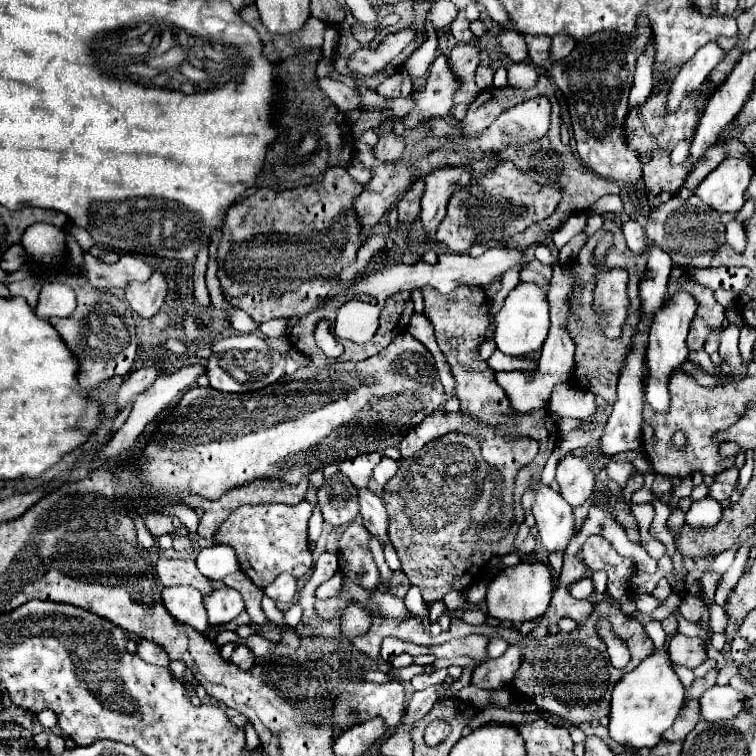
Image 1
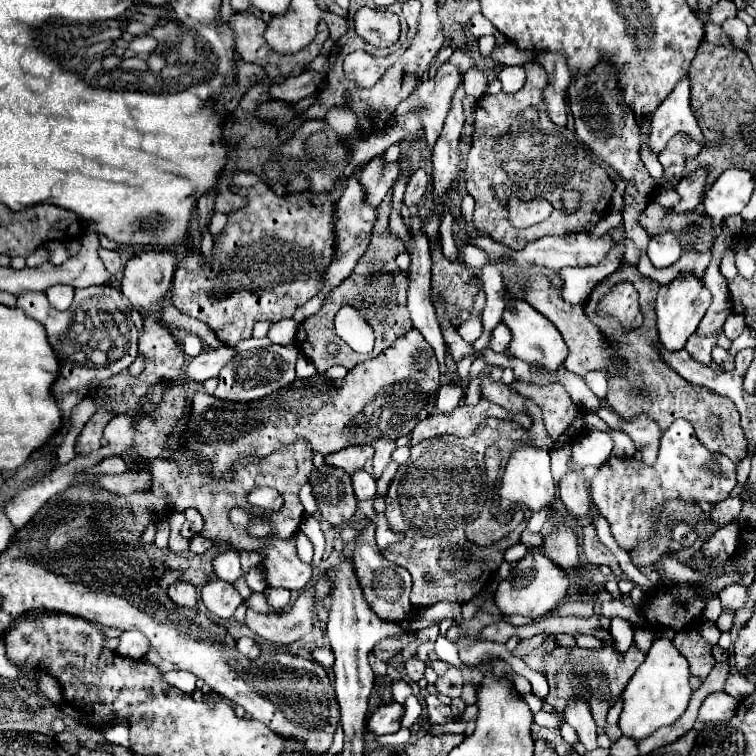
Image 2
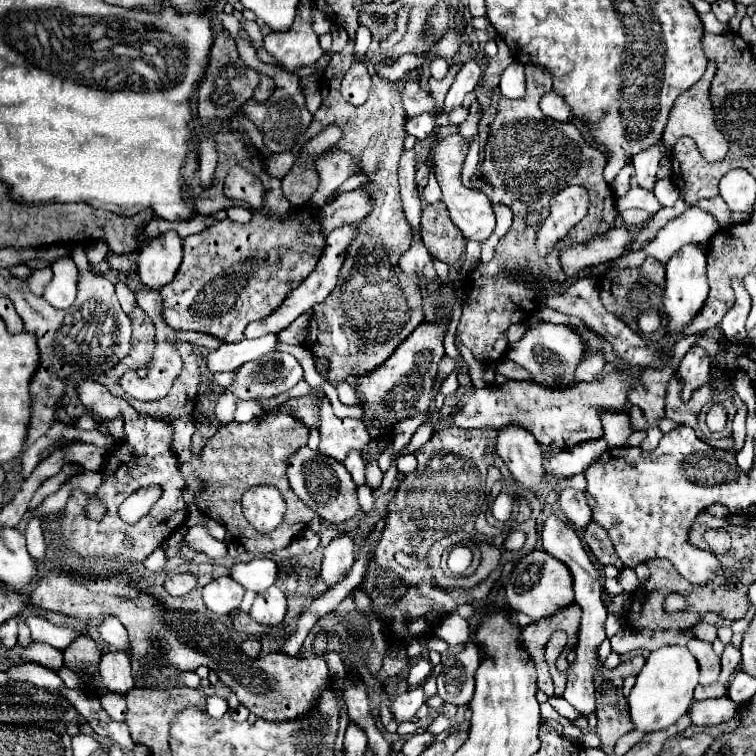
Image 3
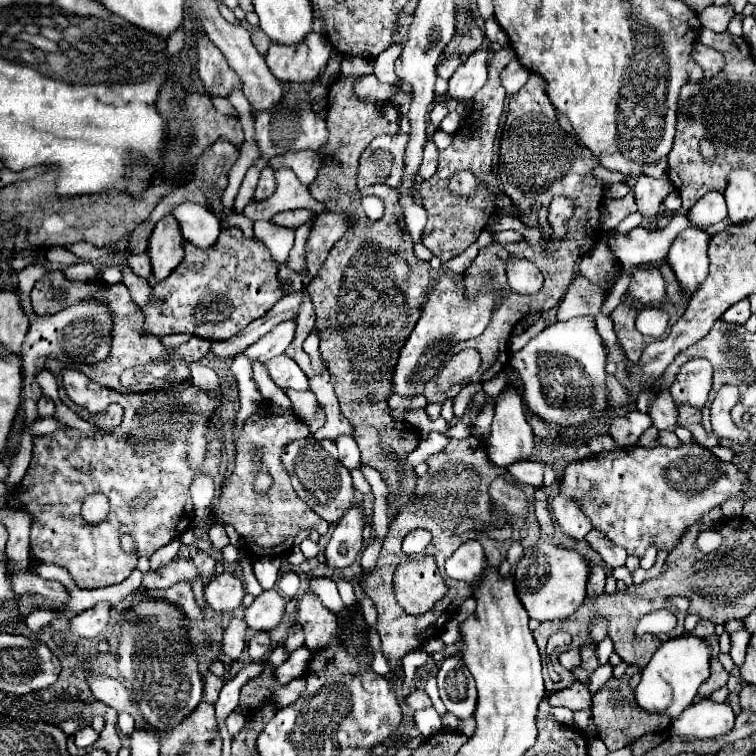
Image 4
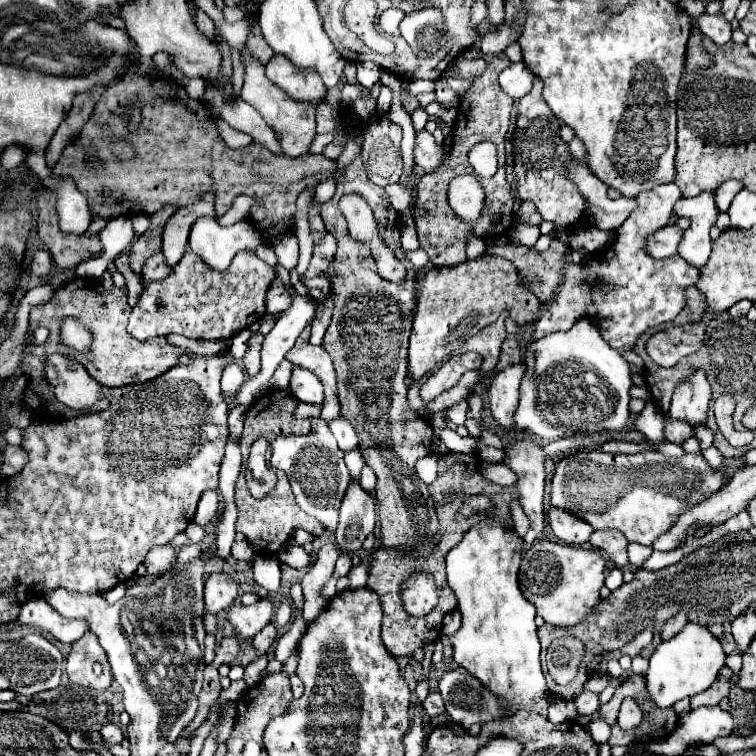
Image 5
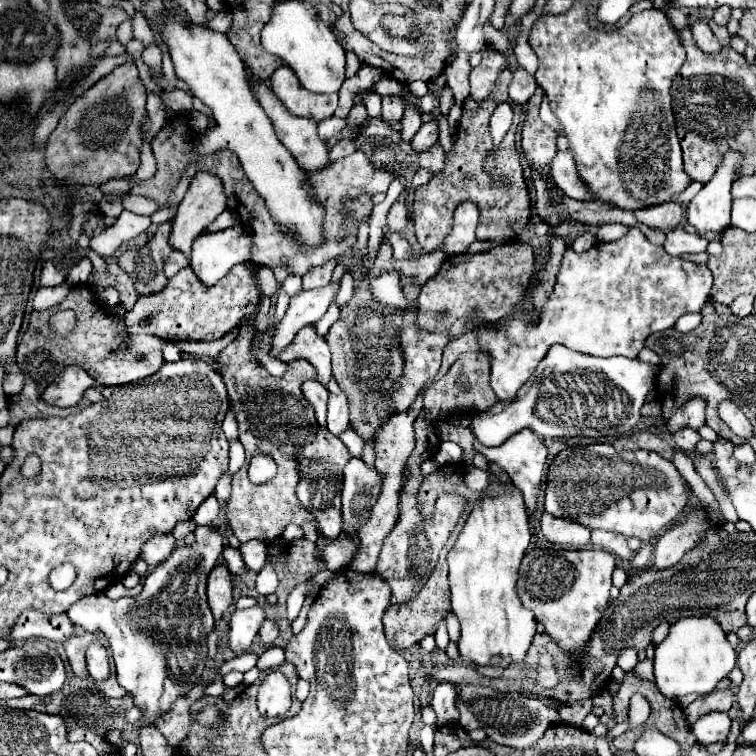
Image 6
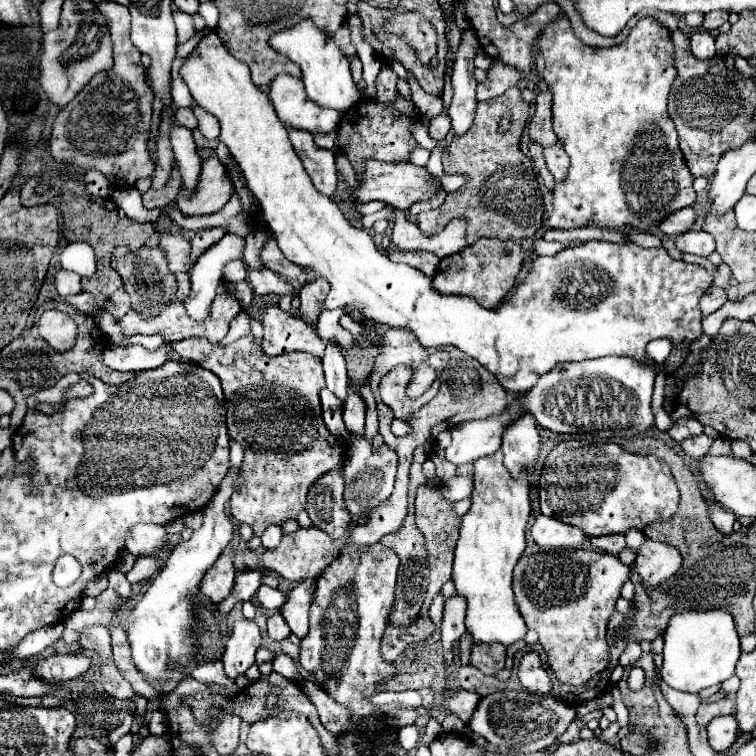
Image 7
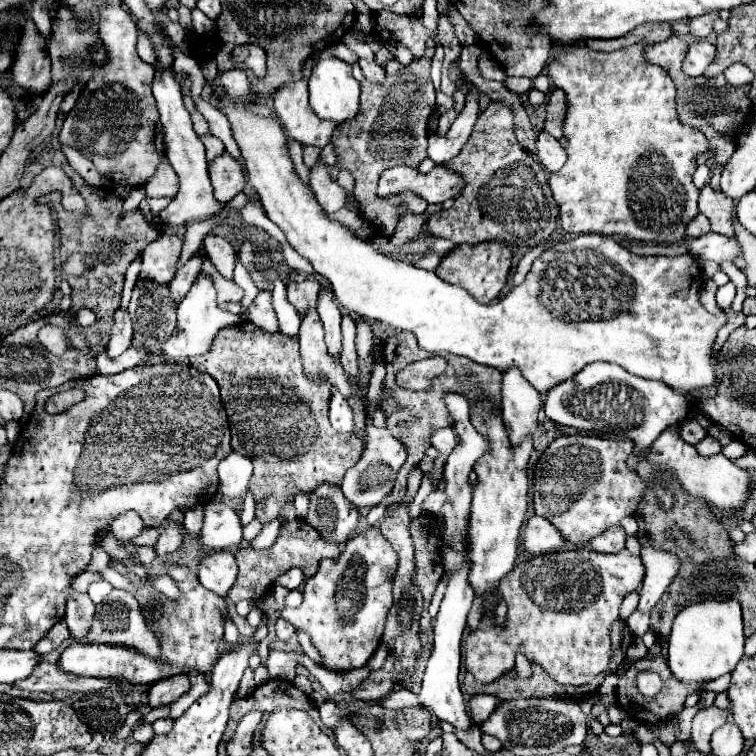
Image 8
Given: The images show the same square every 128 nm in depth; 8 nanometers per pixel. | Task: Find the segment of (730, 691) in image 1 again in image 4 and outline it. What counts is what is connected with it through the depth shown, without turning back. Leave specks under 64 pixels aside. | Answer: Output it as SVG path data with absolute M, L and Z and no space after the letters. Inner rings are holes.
M702 700L692 704L670 724L670 734L694 736L694 738L718 738L732 730L734 712L730 704Z

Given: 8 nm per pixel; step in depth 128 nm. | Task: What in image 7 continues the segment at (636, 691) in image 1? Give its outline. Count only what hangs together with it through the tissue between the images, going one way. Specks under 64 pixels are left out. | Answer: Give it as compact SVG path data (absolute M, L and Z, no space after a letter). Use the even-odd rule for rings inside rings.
M724 610L674 614L664 632L662 658L660 676L676 690L698 694L702 688L722 684L734 676L734 666L740 658L740 642L732 616Z

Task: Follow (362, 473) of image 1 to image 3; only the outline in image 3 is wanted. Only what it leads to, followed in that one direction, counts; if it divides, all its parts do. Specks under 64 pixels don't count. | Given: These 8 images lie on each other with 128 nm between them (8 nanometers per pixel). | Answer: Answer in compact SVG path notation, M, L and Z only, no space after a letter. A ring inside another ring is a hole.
M326 396L320 402L320 454L344 462L350 450L366 452L370 444L370 434L362 422L352 418L338 418L332 412L332 404Z

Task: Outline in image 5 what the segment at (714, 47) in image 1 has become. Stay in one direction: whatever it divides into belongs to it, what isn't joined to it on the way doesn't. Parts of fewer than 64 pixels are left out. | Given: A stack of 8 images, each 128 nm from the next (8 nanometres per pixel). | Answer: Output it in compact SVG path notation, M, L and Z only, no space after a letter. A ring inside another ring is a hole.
M658 184L652 190L640 192L636 196L636 210L632 216L618 228L618 238L604 252L594 254L586 264L570 264L562 278L556 298L546 306L538 320L536 338L546 334L568 330L582 316L596 316L598 328L604 340L614 350L632 350L636 338L648 328L654 328L662 322L670 322L686 306L684 288L696 284L700 272L690 264L684 264L680 256L666 260L652 260L644 252L644 240L648 230L660 230L668 224L676 200L682 198L676 184Z

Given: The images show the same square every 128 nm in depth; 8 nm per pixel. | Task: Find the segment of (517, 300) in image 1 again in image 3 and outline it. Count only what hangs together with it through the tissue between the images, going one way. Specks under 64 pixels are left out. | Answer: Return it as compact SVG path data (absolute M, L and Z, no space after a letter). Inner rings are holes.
M536 322L536 324L528 324L522 340L512 344L508 348L506 356L510 356L512 362L520 364L528 372L532 372L536 376L538 384L552 386L552 388L568 386L574 382L574 378L572 378L574 370L584 358L584 340L580 340L580 336L576 332L572 332L572 328L568 328L566 324ZM558 380L560 380L560 384L554 386L554 382L558 382Z

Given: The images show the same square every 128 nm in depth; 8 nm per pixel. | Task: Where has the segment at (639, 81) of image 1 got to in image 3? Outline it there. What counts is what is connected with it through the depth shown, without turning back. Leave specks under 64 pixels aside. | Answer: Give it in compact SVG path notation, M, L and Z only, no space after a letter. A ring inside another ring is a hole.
M666 178L666 180L658 180L658 182L656 182L654 194L656 194L656 198L662 202L662 206L672 206L672 204L678 200L680 190L672 184L672 180Z

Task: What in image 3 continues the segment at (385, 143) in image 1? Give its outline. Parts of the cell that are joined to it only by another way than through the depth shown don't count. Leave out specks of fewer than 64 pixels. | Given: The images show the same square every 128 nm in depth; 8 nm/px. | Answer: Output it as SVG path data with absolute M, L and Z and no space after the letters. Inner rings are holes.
M368 188L344 192L336 198L336 202L322 206L320 210L322 234L328 236L330 228L338 228L338 224L358 224L370 210L372 210L372 192Z

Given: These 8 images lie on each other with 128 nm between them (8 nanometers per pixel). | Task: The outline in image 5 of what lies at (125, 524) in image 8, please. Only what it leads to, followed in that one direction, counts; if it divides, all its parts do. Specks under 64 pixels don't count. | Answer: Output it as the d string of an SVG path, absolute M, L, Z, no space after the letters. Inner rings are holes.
M168 544L168 546L164 546L164 548L154 548L154 550L146 556L144 566L146 566L148 576L154 576L154 578L156 578L156 576L162 576L164 572L172 570L174 562L176 562L176 550Z

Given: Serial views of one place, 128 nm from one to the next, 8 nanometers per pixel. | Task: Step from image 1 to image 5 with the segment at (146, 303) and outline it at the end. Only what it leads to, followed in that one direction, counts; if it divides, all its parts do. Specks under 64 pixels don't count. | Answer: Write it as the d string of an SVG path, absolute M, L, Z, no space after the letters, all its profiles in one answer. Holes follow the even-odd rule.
M204 196L200 204L190 204L184 208L178 208L166 222L162 232L162 254L166 258L168 266L174 266L186 252L188 244L188 232L194 224L196 216L214 216L212 212L212 196Z

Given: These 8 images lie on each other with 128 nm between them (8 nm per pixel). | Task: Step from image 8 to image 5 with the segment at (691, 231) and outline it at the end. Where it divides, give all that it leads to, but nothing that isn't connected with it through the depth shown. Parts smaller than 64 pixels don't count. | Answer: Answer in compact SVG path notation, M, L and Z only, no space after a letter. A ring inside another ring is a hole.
M572 158L572 164L568 166L568 176L572 176L580 192L588 196L588 222L600 230L616 230L630 216L632 208L636 208L634 198L620 196L618 200L610 200L606 194L608 186L586 166L578 164L576 158Z

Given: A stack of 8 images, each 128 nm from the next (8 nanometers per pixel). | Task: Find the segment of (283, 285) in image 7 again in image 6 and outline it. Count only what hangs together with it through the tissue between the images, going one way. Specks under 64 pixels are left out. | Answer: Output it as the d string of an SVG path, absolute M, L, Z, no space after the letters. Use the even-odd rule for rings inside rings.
M258 268L258 286L264 296L274 296L276 294L276 278L270 268Z

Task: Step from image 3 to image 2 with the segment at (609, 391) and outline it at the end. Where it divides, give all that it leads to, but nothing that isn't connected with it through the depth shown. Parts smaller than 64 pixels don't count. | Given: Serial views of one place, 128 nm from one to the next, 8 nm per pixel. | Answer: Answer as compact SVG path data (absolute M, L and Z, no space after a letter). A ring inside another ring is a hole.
M514 382L512 388L516 388L522 396L534 400L540 406L546 430L556 444L570 444L572 440L582 436L584 428L580 410L560 384L536 386L536 384ZM482 398L478 406L464 406L462 404L446 414L430 414L426 420L422 420L414 426L408 446L416 446L418 442L422 442L426 438L436 438L442 434L454 434L458 438L472 436L474 430L486 418L506 418L506 420L518 422L522 428L528 428L532 424L528 414L508 416L508 412L504 412L502 408L496 408L496 404L488 404L488 400Z

